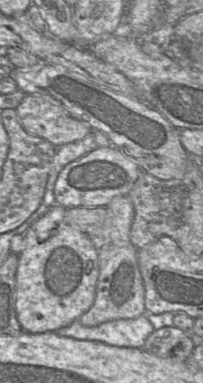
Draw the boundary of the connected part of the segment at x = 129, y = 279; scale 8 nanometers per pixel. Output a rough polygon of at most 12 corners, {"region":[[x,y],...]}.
{"region":[[98,249],[87,327],[146,314],[138,249]]}

